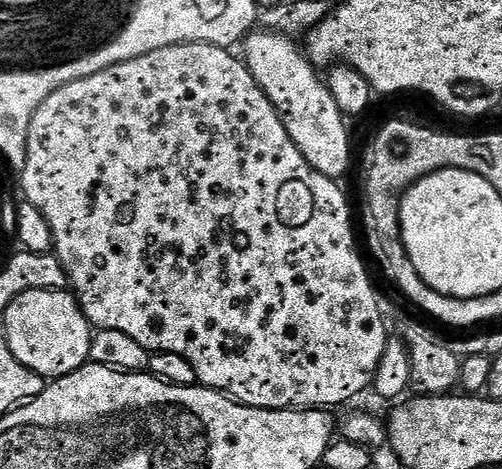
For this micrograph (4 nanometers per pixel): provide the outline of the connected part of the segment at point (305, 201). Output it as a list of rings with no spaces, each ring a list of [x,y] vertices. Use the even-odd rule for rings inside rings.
[[[179,44],[165,46],[159,50],[153,50],[142,57],[132,58],[130,61],[119,62],[118,65],[107,67],[97,74],[84,76],[70,84],[59,86],[51,98],[47,98],[35,110],[29,127],[29,137],[25,143],[25,159],[21,172],[21,188],[25,191],[24,199],[34,204],[47,218],[47,226],[51,226],[53,235],[53,252],[59,258],[63,270],[69,276],[69,288],[72,295],[76,296],[77,303],[81,305],[81,312],[88,318],[94,329],[119,330],[119,334],[128,334],[143,346],[145,351],[170,352],[179,354],[179,358],[187,358],[191,366],[195,366],[197,384],[214,388],[216,392],[223,392],[226,396],[234,399],[239,404],[246,404],[252,408],[291,408],[294,410],[333,410],[336,404],[345,404],[348,400],[356,398],[360,392],[369,392],[373,387],[373,379],[379,370],[379,358],[383,358],[385,343],[390,339],[390,333],[385,333],[385,316],[381,313],[381,304],[377,301],[377,292],[369,281],[369,272],[357,253],[357,244],[353,241],[353,216],[349,213],[349,200],[340,187],[338,181],[329,176],[319,174],[319,170],[312,168],[303,158],[299,146],[291,140],[291,134],[287,134],[287,126],[283,126],[283,118],[278,114],[277,107],[267,98],[267,94],[255,82],[249,67],[245,65],[244,59],[233,57],[234,53],[228,48],[220,48],[217,45],[209,44]]]

